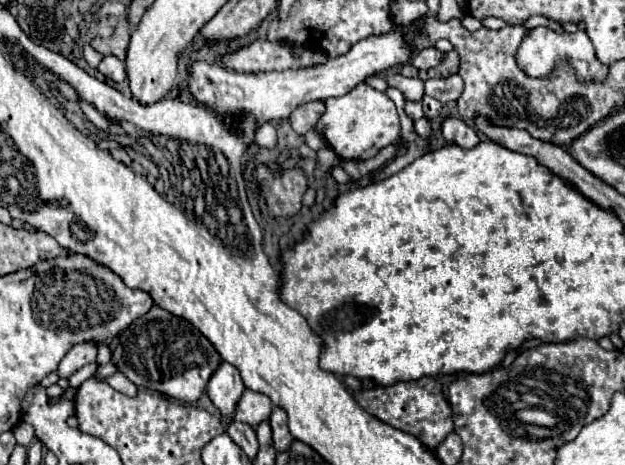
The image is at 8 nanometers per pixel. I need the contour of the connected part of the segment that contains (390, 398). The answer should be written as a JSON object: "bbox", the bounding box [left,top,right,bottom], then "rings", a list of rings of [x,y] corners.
{"bbox":[354,377,454,449],"rings":[[[420,377],[414,381],[398,381],[388,387],[354,391],[354,397],[360,403],[360,407],[364,407],[370,415],[378,417],[380,421],[392,427],[416,435],[430,449],[436,449],[444,441],[444,437],[454,429],[452,409],[448,407],[442,395],[440,383],[436,383],[432,377]]]}

